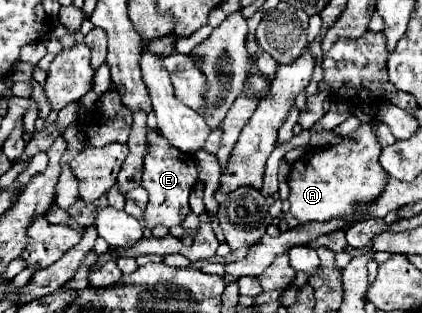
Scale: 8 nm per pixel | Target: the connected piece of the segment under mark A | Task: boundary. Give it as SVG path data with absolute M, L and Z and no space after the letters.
M369 121L369 123L361 123L353 133L349 135L339 135L341 139L335 145L323 145L323 147L313 147L309 149L309 153L305 153L301 159L297 159L291 165L289 177L287 177L287 185L289 185L289 211L281 217L281 221L277 223L279 231L287 231L299 225L307 225L311 221L331 221L331 219L343 219L345 227L357 223L355 219L355 207L359 203L371 203L371 199L375 199L375 195L379 195L379 191L383 191L383 187L387 185L387 173L383 171L383 167L379 165L379 153L381 153L381 145L379 139L375 135L379 121Z

